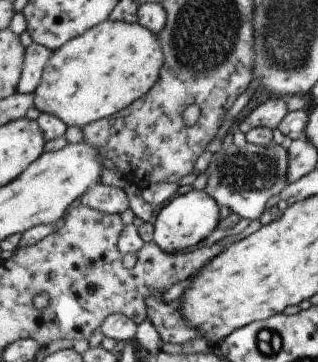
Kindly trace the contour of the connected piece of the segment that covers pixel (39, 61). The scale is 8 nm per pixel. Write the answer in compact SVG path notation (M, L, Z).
M32 42L26 48L24 67L18 84L18 92L33 94L44 75L45 67L54 52L46 46Z

